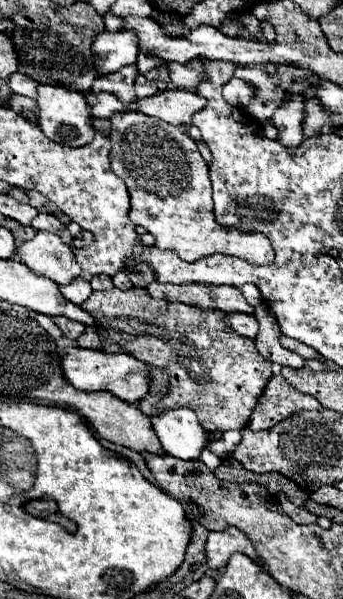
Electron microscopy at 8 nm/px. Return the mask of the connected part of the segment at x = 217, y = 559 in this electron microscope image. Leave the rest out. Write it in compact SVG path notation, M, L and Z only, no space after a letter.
M228 527L224 531L210 531L208 533L208 543L206 543L206 557L208 557L208 565L212 569L220 569L226 567L230 555L234 553L244 553L248 555L252 561L262 563L252 541L246 537L246 533L242 533L236 527Z

